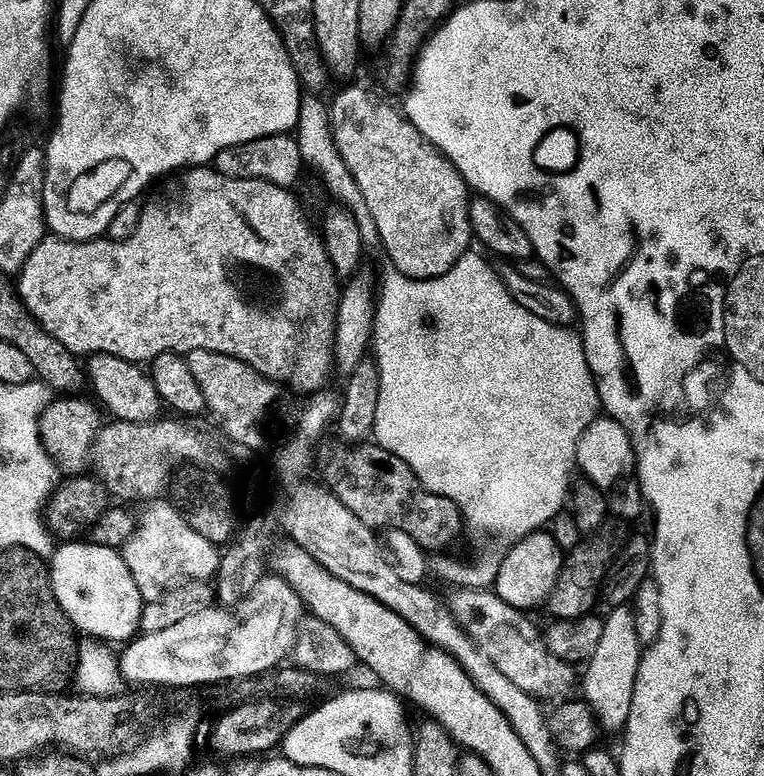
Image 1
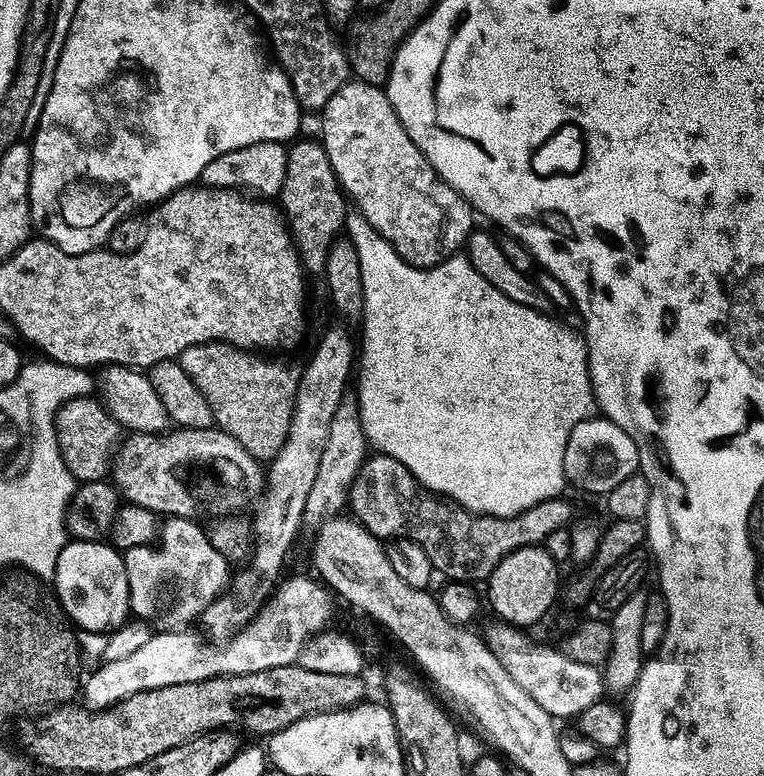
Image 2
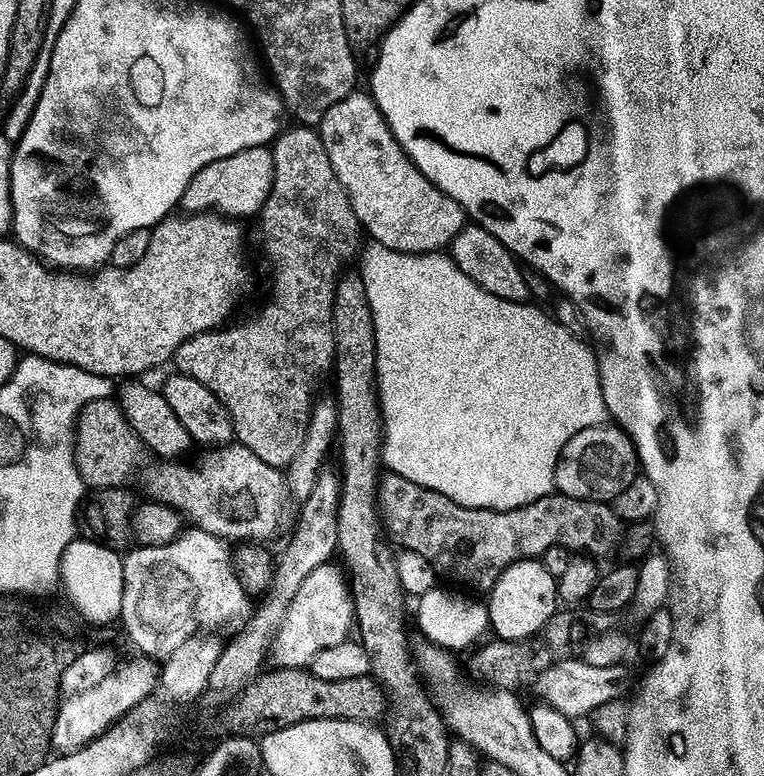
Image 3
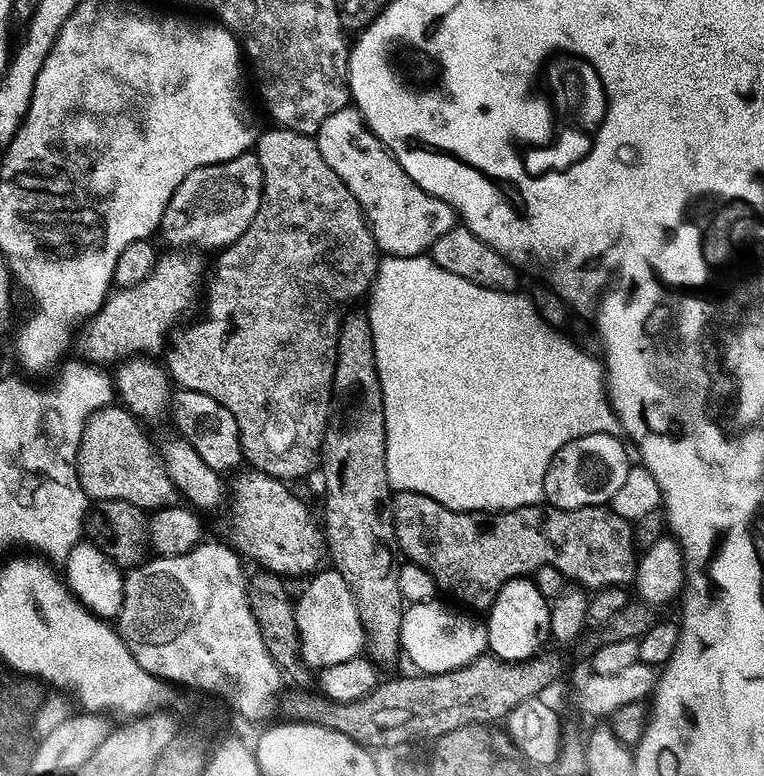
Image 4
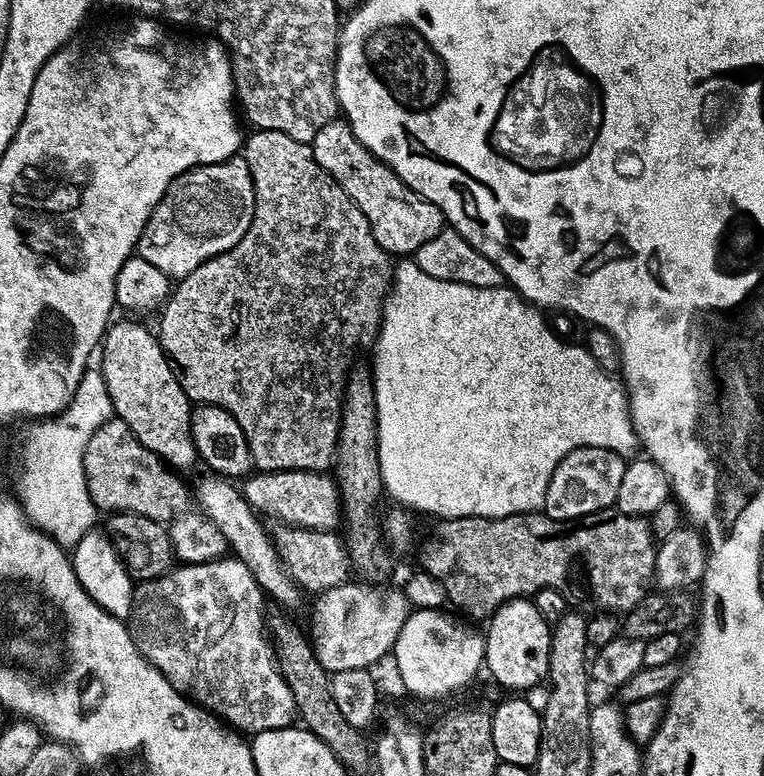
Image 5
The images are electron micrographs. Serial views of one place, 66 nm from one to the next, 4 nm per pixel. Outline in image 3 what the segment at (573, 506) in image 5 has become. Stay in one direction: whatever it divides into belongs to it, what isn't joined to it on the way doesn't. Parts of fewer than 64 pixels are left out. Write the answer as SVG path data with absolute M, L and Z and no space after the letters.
M605 422L578 430L578 434L571 436L566 446L562 446L554 470L554 488L559 495L570 498L612 502L637 475L638 461L632 437L615 423Z

